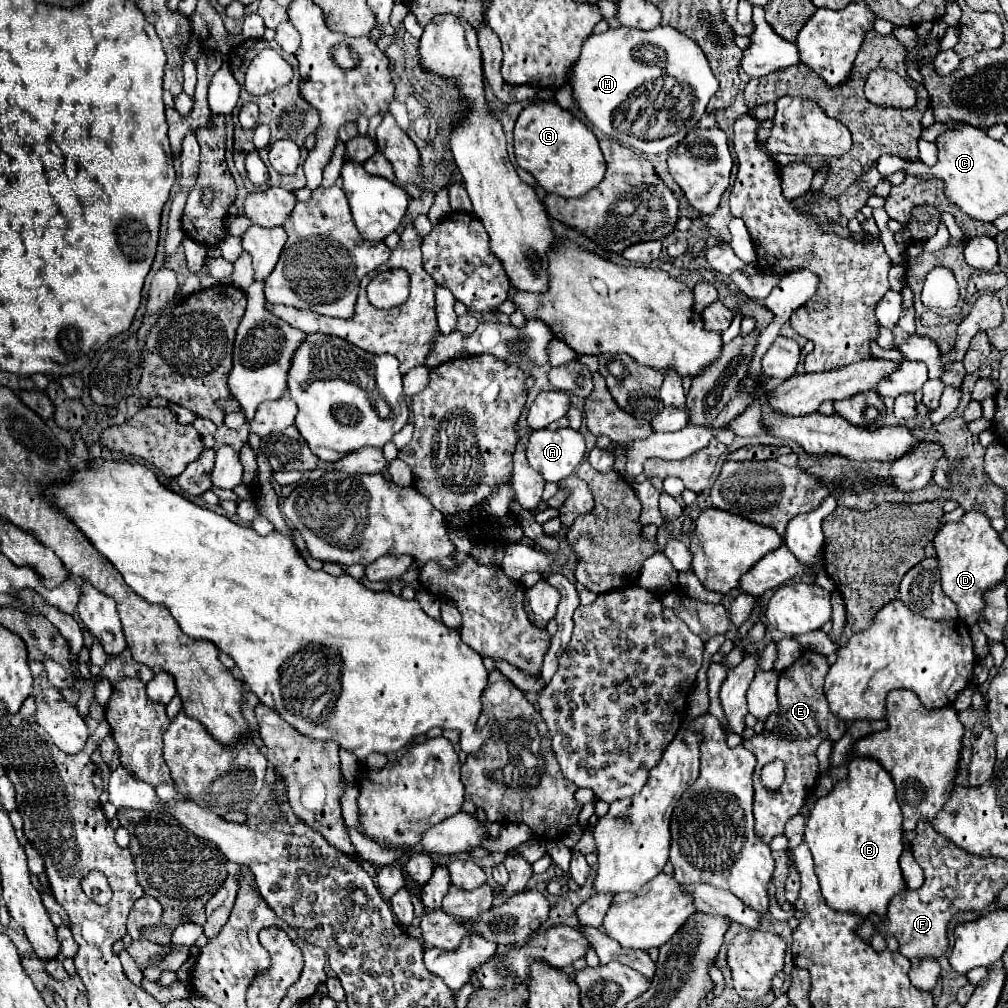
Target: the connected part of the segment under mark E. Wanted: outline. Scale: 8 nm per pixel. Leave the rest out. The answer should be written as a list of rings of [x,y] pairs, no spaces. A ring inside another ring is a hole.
[[[804,649],[802,655],[786,667],[778,677],[778,699],[780,699],[780,711],[776,711],[764,725],[764,731],[742,745],[756,755],[756,771],[754,771],[754,819],[756,819],[756,835],[770,843],[772,837],[784,833],[784,825],[790,817],[800,813],[802,803],[810,789],[814,787],[818,779],[818,759],[816,749],[822,741],[830,739],[832,743],[838,741],[844,733],[844,721],[838,719],[826,701],[824,695],[824,677],[828,673],[828,661],[822,653],[816,653],[812,649]],[[780,759],[784,763],[784,783],[780,789],[770,791],[760,781],[760,769]]]

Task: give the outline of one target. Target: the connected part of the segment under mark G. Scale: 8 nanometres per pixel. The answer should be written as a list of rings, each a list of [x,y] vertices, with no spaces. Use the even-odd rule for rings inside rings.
[[[536,101],[522,109],[514,125],[514,155],[518,167],[528,171],[548,193],[582,197],[604,177],[604,157],[594,133],[556,101]]]

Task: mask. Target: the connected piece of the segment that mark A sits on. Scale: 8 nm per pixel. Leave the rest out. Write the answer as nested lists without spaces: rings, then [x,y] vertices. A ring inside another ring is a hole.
[[[570,427],[558,431],[534,431],[526,447],[528,465],[550,483],[558,483],[572,475],[584,459],[584,453],[584,437]]]

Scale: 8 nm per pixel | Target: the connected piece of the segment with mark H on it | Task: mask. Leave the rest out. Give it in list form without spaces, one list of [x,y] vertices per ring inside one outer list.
[[[662,25],[654,27],[652,31],[614,27],[598,35],[592,33],[580,47],[580,57],[570,69],[568,83],[580,111],[584,111],[586,119],[596,129],[644,155],[656,155],[674,149],[696,127],[706,111],[710,97],[718,91],[718,79],[712,75],[712,69],[708,67],[708,59],[702,49],[674,27]]]

